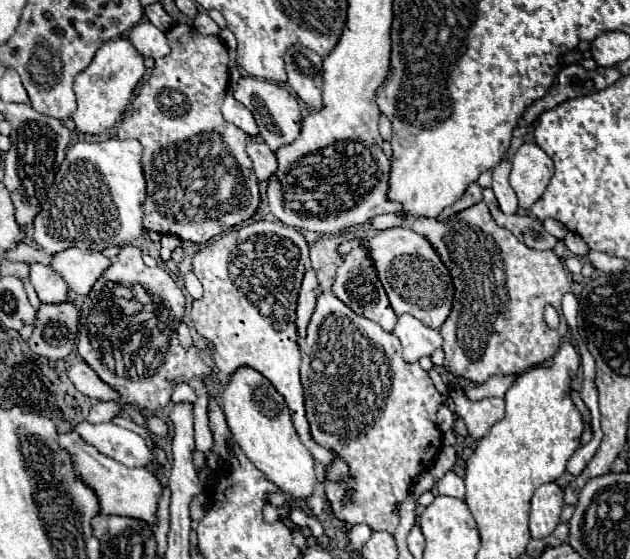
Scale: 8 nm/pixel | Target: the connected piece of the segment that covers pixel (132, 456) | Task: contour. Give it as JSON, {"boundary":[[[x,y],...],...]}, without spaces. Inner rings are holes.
{"boundary":[[[79,422],[73,432],[79,434],[87,444],[95,446],[101,454],[115,458],[129,468],[141,468],[153,460],[153,452],[145,446],[145,440],[117,424]]]}

